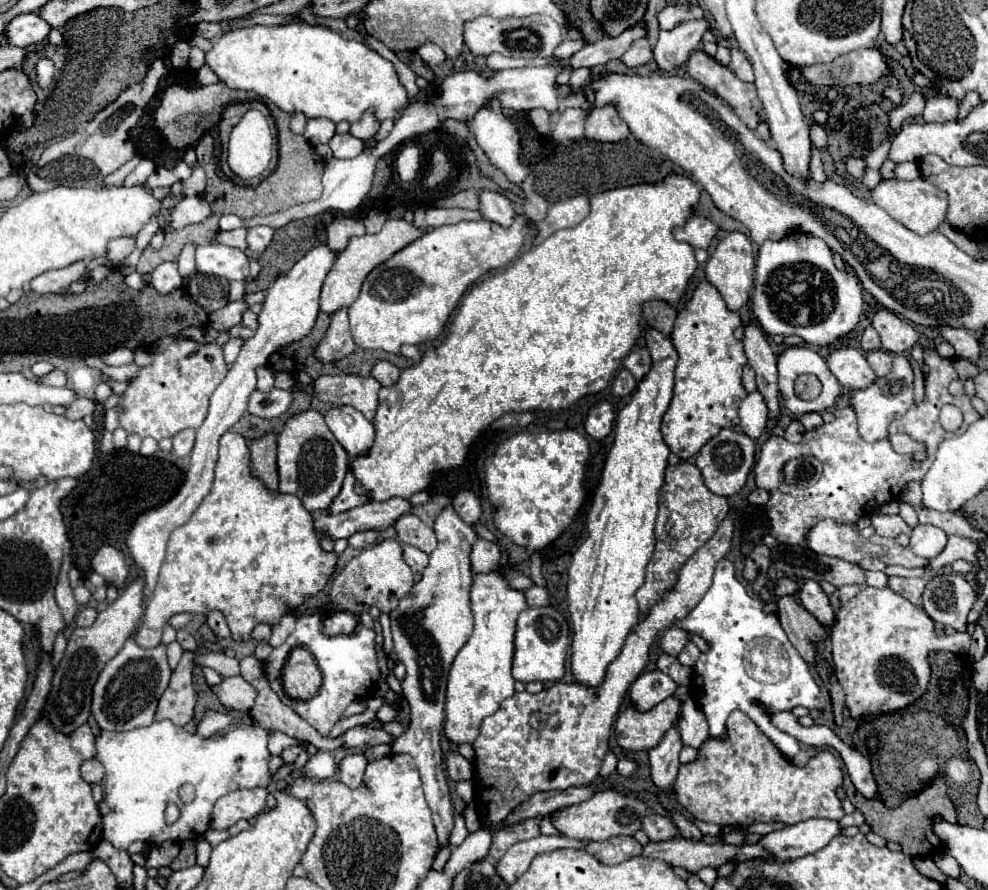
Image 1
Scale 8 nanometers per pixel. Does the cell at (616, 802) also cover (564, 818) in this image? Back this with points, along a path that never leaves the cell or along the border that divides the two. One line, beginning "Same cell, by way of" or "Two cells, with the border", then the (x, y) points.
Same cell, by way of (584, 815), (573, 823)

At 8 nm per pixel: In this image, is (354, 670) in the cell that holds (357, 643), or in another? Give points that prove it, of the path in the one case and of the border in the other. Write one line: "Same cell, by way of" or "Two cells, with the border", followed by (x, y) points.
Same cell, by way of (347, 656)

